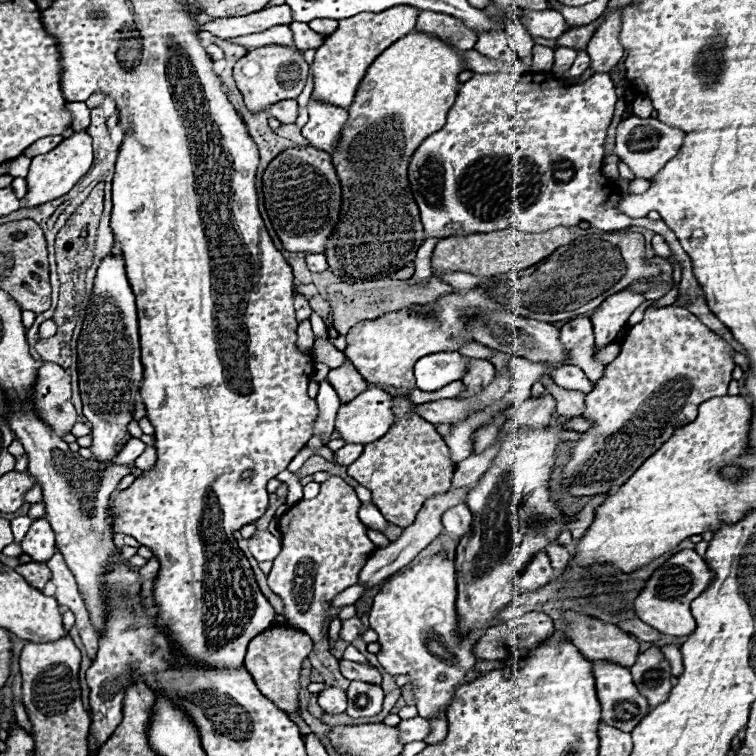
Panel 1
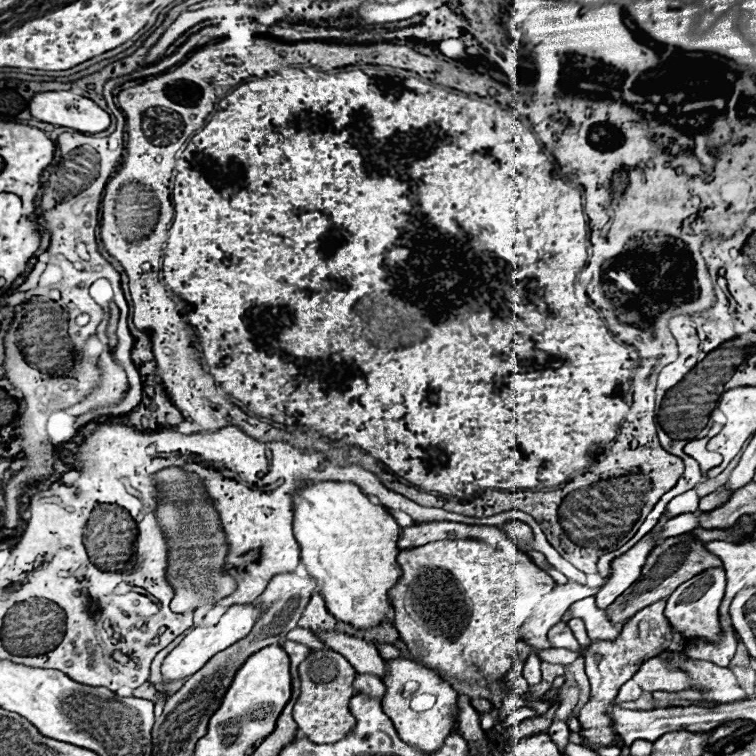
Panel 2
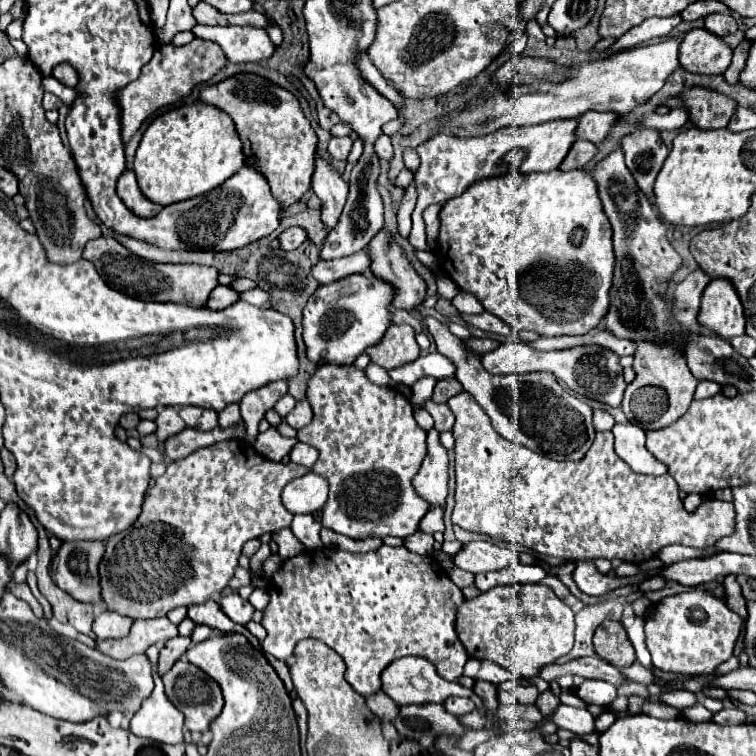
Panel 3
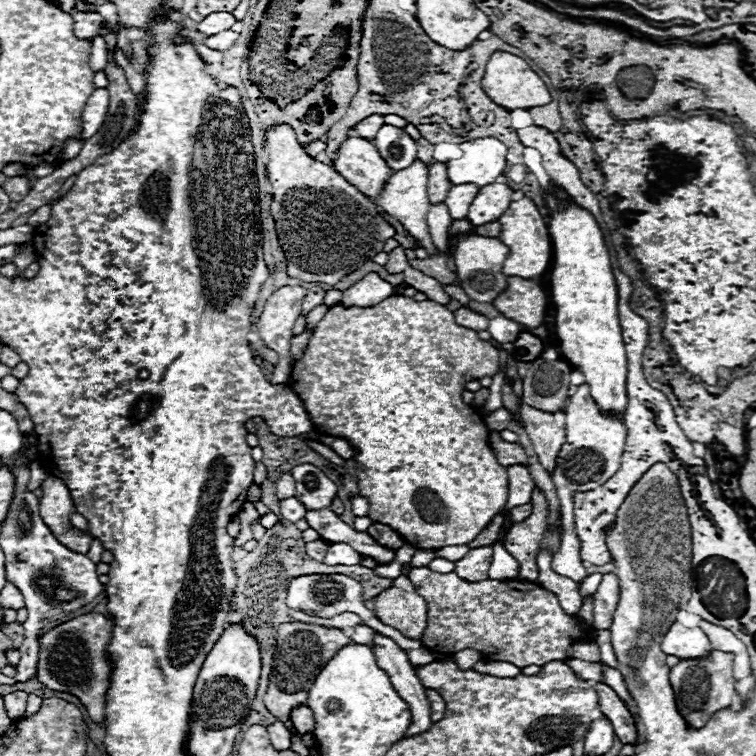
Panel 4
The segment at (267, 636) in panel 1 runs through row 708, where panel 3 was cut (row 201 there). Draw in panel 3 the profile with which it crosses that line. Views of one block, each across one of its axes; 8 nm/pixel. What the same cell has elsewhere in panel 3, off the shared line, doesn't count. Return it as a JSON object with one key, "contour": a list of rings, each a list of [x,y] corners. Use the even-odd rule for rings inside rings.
{"contour":[[[238,74],[234,78],[228,78],[228,80],[220,82],[220,84],[204,88],[200,92],[200,98],[206,104],[218,106],[220,110],[224,110],[234,120],[238,136],[244,144],[246,164],[254,166],[258,172],[264,174],[264,178],[268,180],[268,184],[272,188],[274,198],[282,206],[292,206],[294,202],[298,202],[310,190],[310,178],[312,178],[312,172],[314,172],[314,152],[316,152],[318,138],[316,138],[314,130],[310,128],[310,120],[304,116],[298,100],[288,90],[272,84],[270,80],[266,80],[262,76]]]}

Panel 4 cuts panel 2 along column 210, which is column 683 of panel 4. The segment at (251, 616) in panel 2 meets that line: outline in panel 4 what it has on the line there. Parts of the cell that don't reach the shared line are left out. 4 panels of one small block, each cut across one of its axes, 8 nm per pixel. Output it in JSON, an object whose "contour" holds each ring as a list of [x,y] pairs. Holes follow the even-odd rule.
{"contour":[[[674,622],[662,640],[662,650],[678,658],[700,658],[710,652],[712,646],[700,628],[686,628],[680,622]]]}

